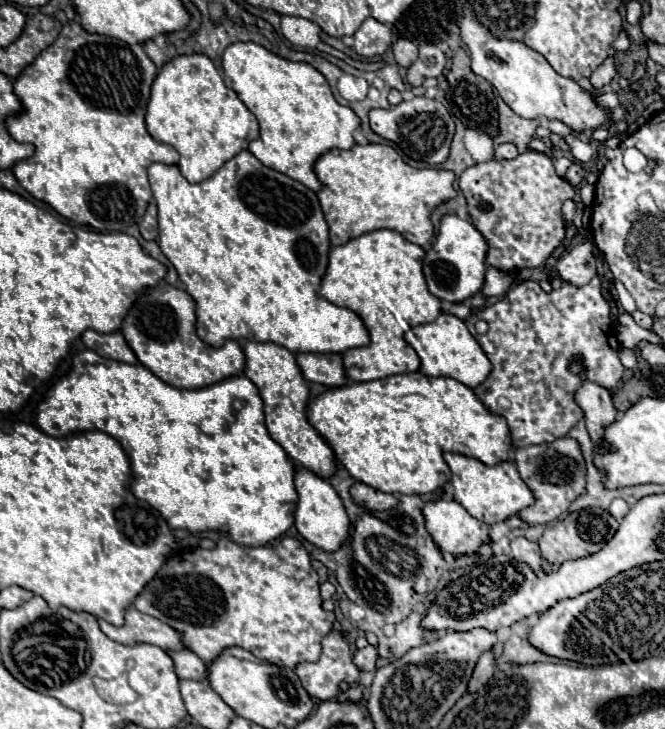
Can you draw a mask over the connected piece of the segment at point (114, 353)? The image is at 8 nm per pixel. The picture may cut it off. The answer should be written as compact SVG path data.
M86 330L82 340L90 350L94 350L96 354L102 354L104 358L118 358L118 362L138 364L138 358L134 356L132 348L128 346L128 342L124 340L124 336L120 332L100 334L94 330Z

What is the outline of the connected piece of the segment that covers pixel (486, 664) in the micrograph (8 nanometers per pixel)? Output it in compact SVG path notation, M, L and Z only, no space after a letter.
M488 650L484 652L478 662L476 662L476 668L472 672L472 678L468 682L468 692L476 692L478 688L482 688L492 676L494 676L494 654Z

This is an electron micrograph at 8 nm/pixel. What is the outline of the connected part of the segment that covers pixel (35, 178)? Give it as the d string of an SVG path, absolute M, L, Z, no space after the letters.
M74 20L74 22L68 22L64 24L60 36L56 38L56 42L52 46L48 46L42 54L38 54L38 58L16 78L14 82L14 92L16 96L20 98L22 106L24 106L24 112L20 116L10 116L6 120L6 126L8 126L8 132L12 134L12 138L16 142L30 142L36 146L36 152L34 156L30 156L28 160L22 160L14 166L14 176L18 178L18 182L36 198L36 200L42 200L46 204L50 204L60 216L76 222L76 224L84 224L88 228L94 228L98 232L124 232L128 226L132 224L140 224L142 222L142 216L146 212L146 206L152 198L152 190L150 190L150 184L148 184L148 166L154 164L154 162L160 162L160 164L176 164L178 162L178 152L168 146L168 144L162 144L162 142L156 142L148 130L146 130L146 124L144 124L144 116L146 116L146 106L148 106L148 100L150 100L150 88L152 88L152 82L158 74L158 68L154 66L154 62L146 56L144 48L140 44L126 44L122 40L116 40L116 38L110 38L110 36L102 36L102 34L92 34L88 30L84 30L84 26Z

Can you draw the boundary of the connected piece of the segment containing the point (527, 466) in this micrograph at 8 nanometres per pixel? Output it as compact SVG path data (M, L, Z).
M570 436L558 438L552 444L518 448L514 462L522 480L530 486L530 490L536 496L536 504L520 512L520 518L532 526L556 522L568 510L568 506L586 492L586 462L580 444Z

